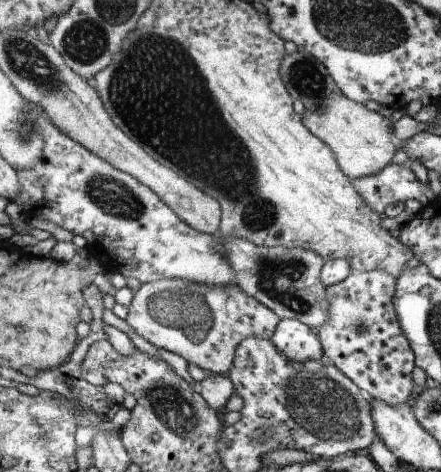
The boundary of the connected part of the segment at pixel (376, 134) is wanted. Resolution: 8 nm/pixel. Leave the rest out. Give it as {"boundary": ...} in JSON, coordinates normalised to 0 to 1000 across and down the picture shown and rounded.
{"boundary":[[[678,106],[653,114],[639,136],[639,163],[660,203],[692,225],[696,271],[757,318],[796,381],[859,369],[889,347],[905,311],[891,286],[893,254],[873,250],[859,235],[837,233],[828,218],[794,210],[721,123]]]}

